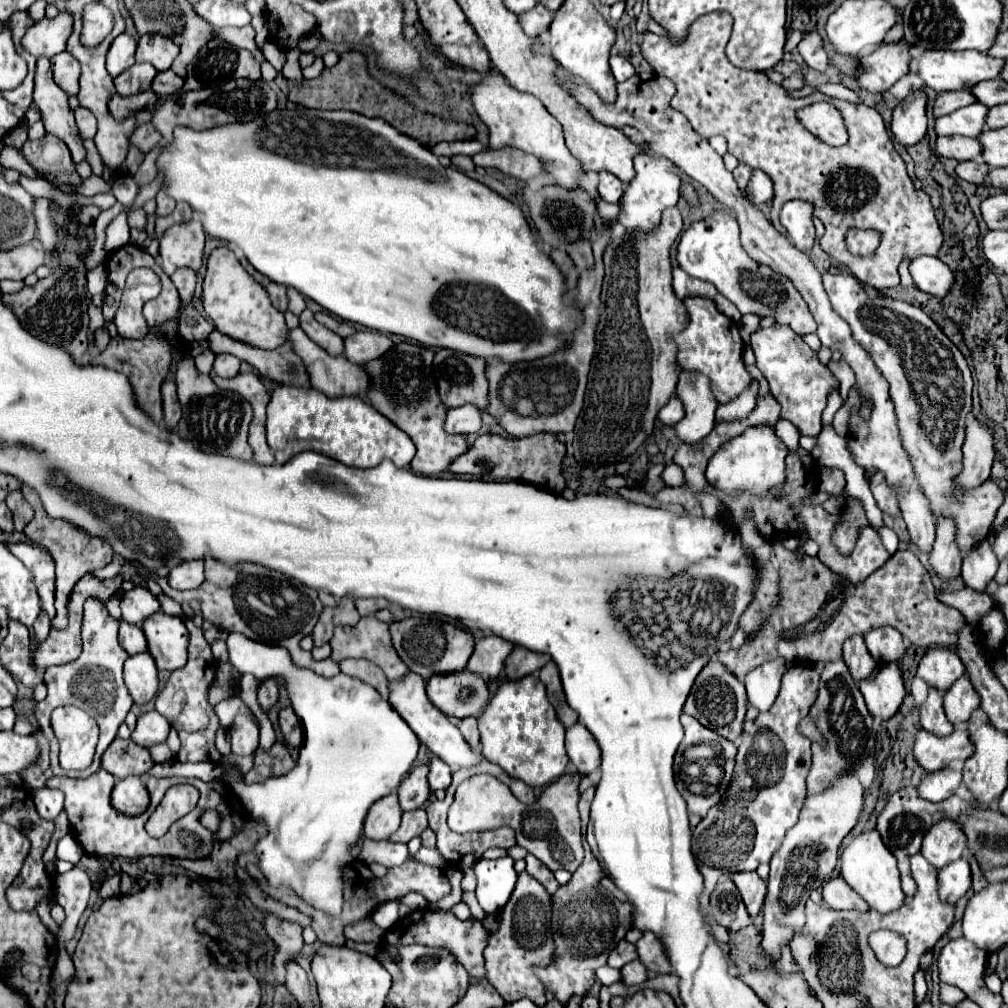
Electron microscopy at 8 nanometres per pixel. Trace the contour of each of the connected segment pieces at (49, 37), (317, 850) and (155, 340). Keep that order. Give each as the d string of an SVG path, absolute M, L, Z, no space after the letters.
M59 13L55 19L43 19L29 27L23 35L21 45L33 57L47 57L65 51L65 41L71 35L73 19L67 13Z
M229 633L229 637L227 637L227 649L229 649L229 663L231 663L239 673L251 673L251 675L255 675L259 681L261 681L261 679L269 679L269 677L285 677L287 689L289 689L291 705L293 705L297 717L301 719L303 735L305 735L305 741L303 741L303 745L301 745L301 749L299 749L297 763L295 763L295 767L293 767L289 773L279 775L279 777L269 777L269 779L265 779L263 783L253 783L253 785L245 785L241 779L233 779L233 781L231 781L231 787L233 787L233 791L237 793L237 797L241 799L243 807L247 809L247 813L249 813L251 817L259 817L259 819L263 821L265 829L267 829L267 835L261 837L261 839L257 841L257 845L255 845L255 853L257 853L257 857L259 857L259 869L261 869L261 873L265 875L265 879L269 881L271 887L287 887L287 889L291 889L301 901L305 901L307 905L311 905L313 909L323 911L323 913L329 915L329 917L337 917L337 915L341 913L341 909L343 909L343 871L345 871L345 867L347 867L351 861L355 861L355 857L353 857L353 847L355 847L355 845L359 843L359 839L363 837L365 817L367 817L367 813L369 813L369 809L371 809L371 805L373 805L375 801L379 801L381 797L389 795L391 789L395 789L395 787L401 783L401 777L409 771L409 767L413 765L413 761L415 761L415 757L417 757L419 739L417 739L417 735L409 729L409 725L399 717L399 713L397 713L385 699L381 699L381 695L379 695L371 685L361 683L359 679L353 679L353 677L343 675L343 673L339 673L337 677L325 679L325 677L321 677L321 675L315 675L311 669L301 669L301 667L297 667L297 665L291 661L289 653L287 653L283 647L263 645L263 643L251 641L251 639L243 637L243 635L237 635L237 633Z
M147 335L145 339L125 339L125 337L113 337L111 343L107 345L107 349L103 353L99 353L97 357L89 359L89 363L93 365L107 365L113 367L121 373L125 373L135 389L137 401L141 405L143 411L147 411L155 423L163 423L163 411L161 411L161 383L165 379L165 375L169 373L169 365L171 365L171 345L155 335Z

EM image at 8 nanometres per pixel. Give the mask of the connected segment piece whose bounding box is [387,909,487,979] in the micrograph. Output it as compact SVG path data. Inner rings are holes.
M431 909L419 911L417 915L421 915L423 919L417 921L417 923L413 923L413 925L409 925L405 929L403 937L399 939L399 943L393 943L393 945L387 947L389 951L393 951L393 947L397 947L397 945L409 945L409 943L427 945L427 947L443 947L467 969L469 975L477 977L477 979L486 978L483 952L485 949L485 939L487 939L487 931L485 931L485 927L483 927L481 921L459 921L451 913L435 913Z

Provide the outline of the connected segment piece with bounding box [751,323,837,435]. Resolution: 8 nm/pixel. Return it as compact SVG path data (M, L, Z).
M771 325L769 329L759 329L751 335L751 349L757 359L757 367L769 381L773 397L781 403L781 419L789 419L799 427L801 435L819 435L821 431L821 413L827 405L827 395L837 387L837 379L823 367L817 359L817 353L791 329Z

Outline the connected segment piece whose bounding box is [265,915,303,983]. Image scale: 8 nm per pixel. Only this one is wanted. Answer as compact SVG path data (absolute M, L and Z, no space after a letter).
M271 915L265 917L265 931L273 939L277 953L273 959L273 975L279 983L285 983L285 967L289 961L297 961L301 957L303 949L303 937L301 937L301 927L297 923L287 923L279 921Z

